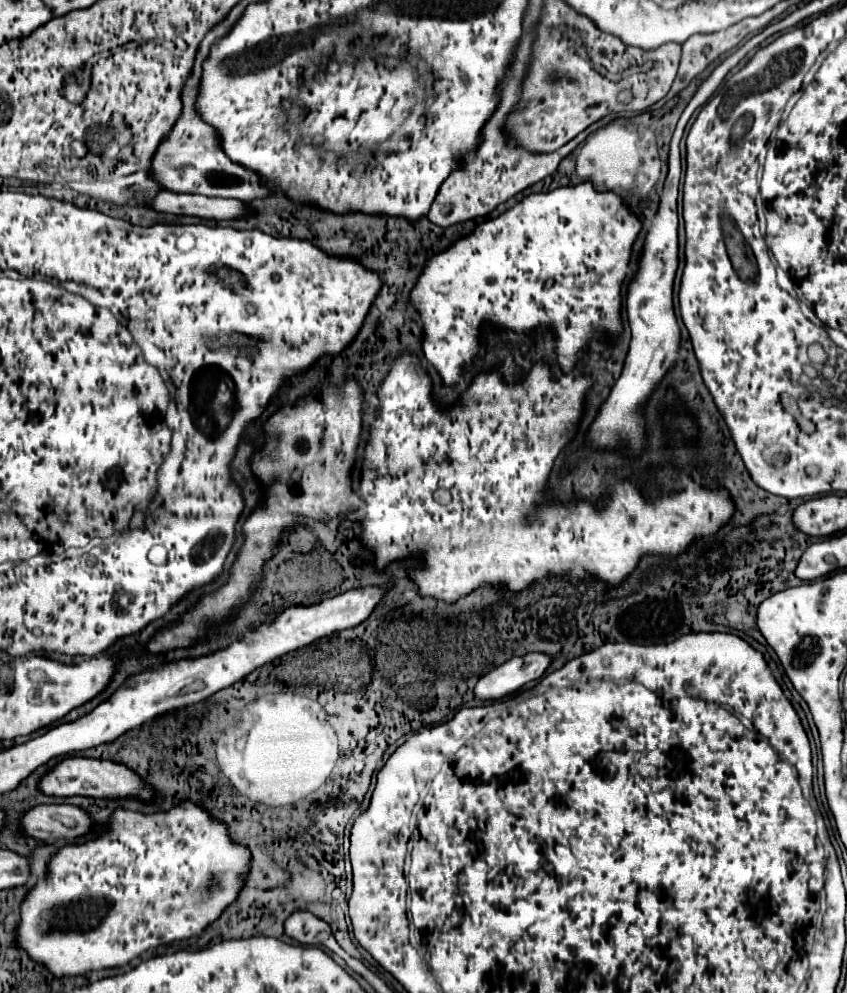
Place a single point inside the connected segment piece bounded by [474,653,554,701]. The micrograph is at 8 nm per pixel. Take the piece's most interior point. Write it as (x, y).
(508, 678)

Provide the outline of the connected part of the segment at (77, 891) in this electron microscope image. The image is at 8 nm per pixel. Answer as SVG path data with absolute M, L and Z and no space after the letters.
M190 801L174 807L168 813L154 813L154 815L140 815L134 811L118 809L112 815L106 835L98 835L84 845L66 845L50 861L46 877L28 893L26 901L20 907L22 919L18 925L18 947L26 949L30 953L30 957L34 957L36 961L42 961L42 965L50 965L50 973L58 973L58 977L64 977L64 975L86 975L94 969L120 967L120 965L130 963L130 959L138 957L140 953L144 953L150 947L158 947L162 943L182 941L192 935L198 935L206 925L210 925L210 921L220 917L224 907L228 907L238 897L238 893L242 889L242 875L244 875L244 871L248 871L248 861L250 861L248 851L244 851L240 845L234 845L234 843L224 845L226 841L230 841L226 835L226 825L218 825L218 821L214 821L214 817L210 817L210 813L204 813L204 809L200 809L198 805L194 805Z

